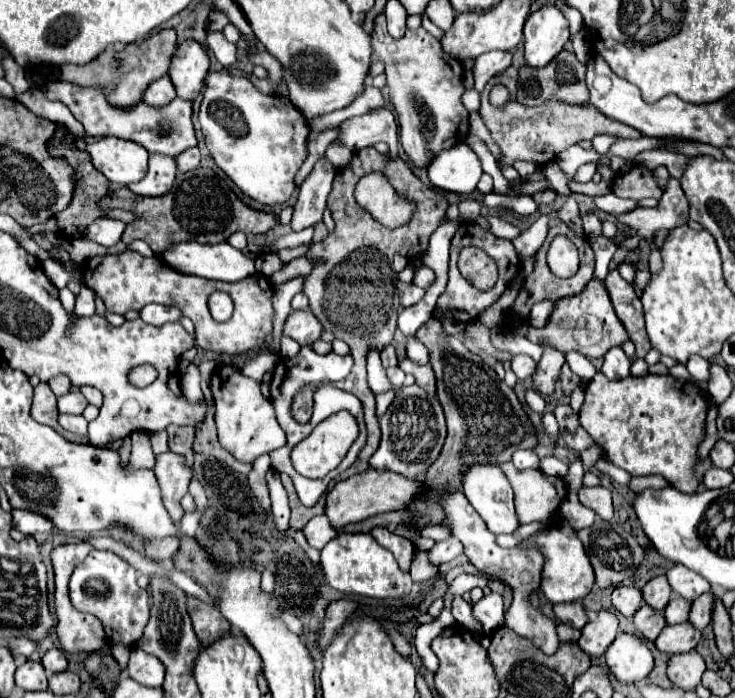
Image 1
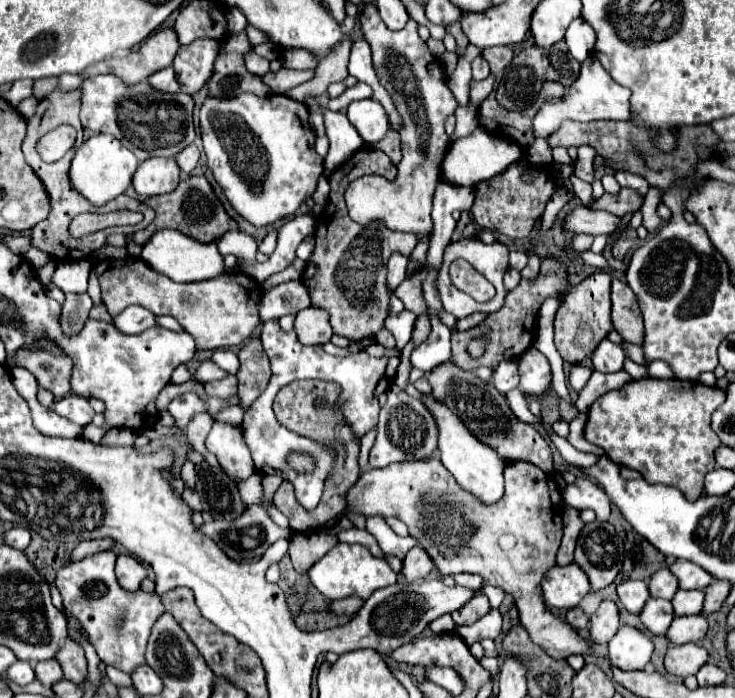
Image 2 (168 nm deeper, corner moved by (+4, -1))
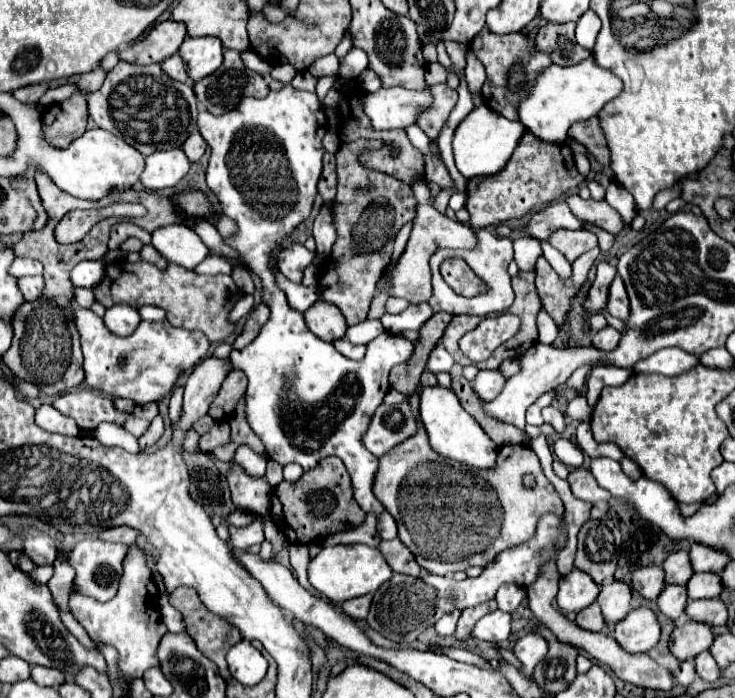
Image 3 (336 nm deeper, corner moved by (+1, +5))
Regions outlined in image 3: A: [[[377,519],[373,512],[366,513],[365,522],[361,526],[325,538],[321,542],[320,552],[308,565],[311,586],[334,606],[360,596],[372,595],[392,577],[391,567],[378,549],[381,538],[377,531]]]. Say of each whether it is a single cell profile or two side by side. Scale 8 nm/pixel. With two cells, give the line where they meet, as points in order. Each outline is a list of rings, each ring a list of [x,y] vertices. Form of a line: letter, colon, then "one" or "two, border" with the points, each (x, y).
A: two, border (322, 545), (361, 542), (377, 548)

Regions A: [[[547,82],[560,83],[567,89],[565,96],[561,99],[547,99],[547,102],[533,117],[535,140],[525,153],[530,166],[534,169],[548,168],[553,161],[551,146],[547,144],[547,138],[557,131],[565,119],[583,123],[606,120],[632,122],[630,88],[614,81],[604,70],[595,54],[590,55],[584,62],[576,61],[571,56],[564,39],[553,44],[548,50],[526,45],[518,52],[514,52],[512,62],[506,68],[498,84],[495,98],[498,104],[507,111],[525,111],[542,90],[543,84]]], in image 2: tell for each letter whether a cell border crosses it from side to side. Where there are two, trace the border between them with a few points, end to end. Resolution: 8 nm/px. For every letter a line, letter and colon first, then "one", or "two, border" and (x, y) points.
A: two, border (581, 63), (578, 76), (567, 88)

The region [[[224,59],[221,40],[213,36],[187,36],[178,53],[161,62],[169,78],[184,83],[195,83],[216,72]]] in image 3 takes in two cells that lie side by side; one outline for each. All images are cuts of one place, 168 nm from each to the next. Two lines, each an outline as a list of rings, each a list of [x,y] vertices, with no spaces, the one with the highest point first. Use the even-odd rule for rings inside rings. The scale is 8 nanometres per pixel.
[[[187,36],[181,43],[180,54],[189,82],[195,83],[216,72],[224,59],[224,48],[221,40],[213,36]]]
[[[176,53],[173,54],[173,56],[169,56],[169,58],[166,58],[160,64],[169,78],[184,83],[189,83],[185,63],[183,62],[180,54]]]

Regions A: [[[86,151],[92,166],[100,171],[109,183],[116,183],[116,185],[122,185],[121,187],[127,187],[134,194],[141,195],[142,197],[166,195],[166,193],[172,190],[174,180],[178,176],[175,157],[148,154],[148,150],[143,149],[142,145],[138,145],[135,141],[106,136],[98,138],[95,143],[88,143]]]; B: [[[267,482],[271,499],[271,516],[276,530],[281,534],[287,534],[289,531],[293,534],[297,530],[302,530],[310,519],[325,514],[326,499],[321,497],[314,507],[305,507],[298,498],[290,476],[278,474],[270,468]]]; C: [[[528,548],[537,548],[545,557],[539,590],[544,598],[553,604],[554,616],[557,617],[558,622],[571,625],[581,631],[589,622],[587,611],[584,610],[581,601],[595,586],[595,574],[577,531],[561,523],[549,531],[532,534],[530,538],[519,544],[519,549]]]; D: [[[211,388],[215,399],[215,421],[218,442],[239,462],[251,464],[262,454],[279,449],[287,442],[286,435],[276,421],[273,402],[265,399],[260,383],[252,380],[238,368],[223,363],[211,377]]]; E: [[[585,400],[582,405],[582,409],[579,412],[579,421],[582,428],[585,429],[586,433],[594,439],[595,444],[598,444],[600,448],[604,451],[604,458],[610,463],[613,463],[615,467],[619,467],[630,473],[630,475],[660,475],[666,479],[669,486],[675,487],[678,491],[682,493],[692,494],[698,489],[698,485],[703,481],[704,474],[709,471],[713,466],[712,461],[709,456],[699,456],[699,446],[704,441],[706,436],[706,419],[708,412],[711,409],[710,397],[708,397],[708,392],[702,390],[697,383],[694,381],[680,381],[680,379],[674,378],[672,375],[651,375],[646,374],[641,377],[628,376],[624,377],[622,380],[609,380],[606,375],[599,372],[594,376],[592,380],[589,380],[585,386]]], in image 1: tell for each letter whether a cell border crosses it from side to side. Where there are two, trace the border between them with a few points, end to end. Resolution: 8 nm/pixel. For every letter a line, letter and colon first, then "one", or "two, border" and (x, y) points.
A: two, border (149, 154), (147, 168), (143, 177), (126, 186)
B: two, border (281, 474), (280, 482), (286, 491), (290, 509), (289, 530)
C: two, border (580, 602), (573, 601), (553, 604)
D: one
E: one

